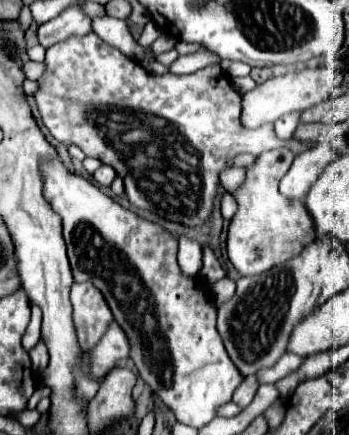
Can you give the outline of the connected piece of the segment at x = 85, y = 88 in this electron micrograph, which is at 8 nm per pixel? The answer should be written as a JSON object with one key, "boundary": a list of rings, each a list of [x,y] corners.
{"boundary":[[[95,33],[51,45],[45,63],[47,69],[39,79],[41,89],[35,93],[35,101],[49,133],[65,145],[81,147],[87,157],[111,165],[123,179],[131,205],[137,209],[167,213],[167,219],[183,225],[201,225],[209,217],[219,185],[219,171],[227,169],[227,159],[239,153],[261,155],[271,149],[289,149],[299,155],[309,147],[309,143],[299,139],[279,139],[271,125],[255,131],[243,127],[241,95],[233,89],[231,79],[217,63],[191,75],[153,75],[135,59],[129,59],[119,49],[107,45]]]}

